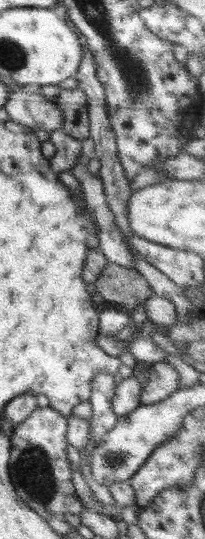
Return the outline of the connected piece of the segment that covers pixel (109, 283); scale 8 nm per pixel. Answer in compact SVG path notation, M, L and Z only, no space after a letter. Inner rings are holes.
M113 263L105 265L94 284L106 302L127 308L136 309L153 294L150 284L137 270Z

